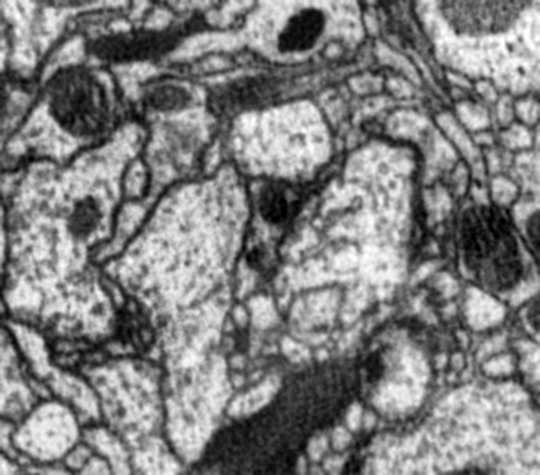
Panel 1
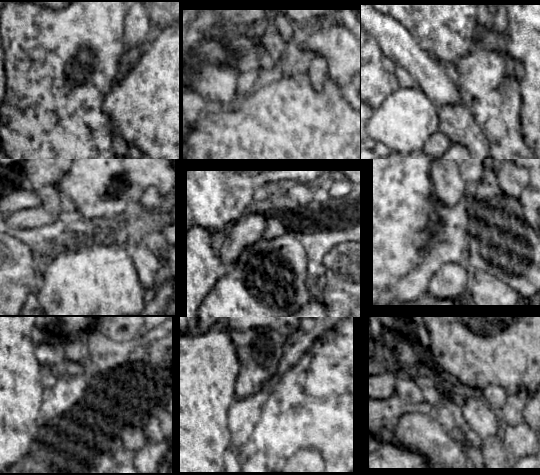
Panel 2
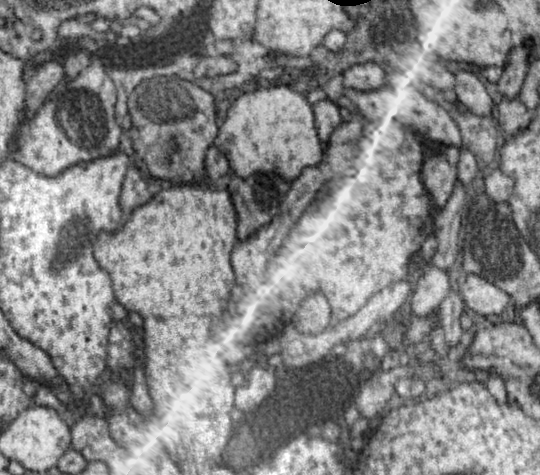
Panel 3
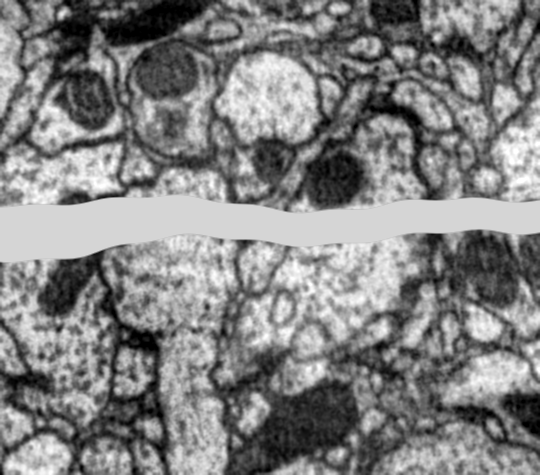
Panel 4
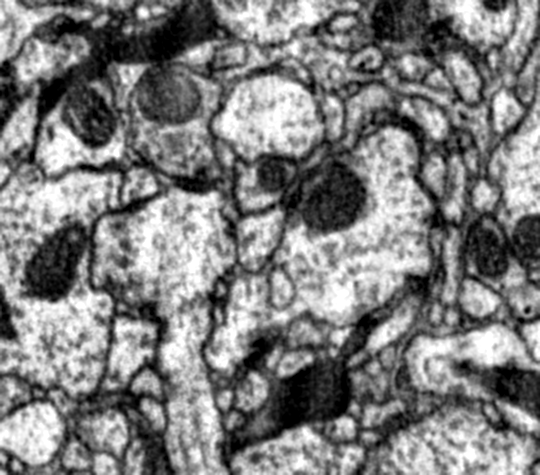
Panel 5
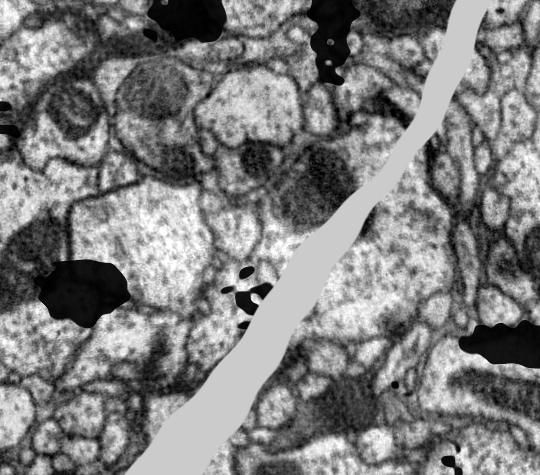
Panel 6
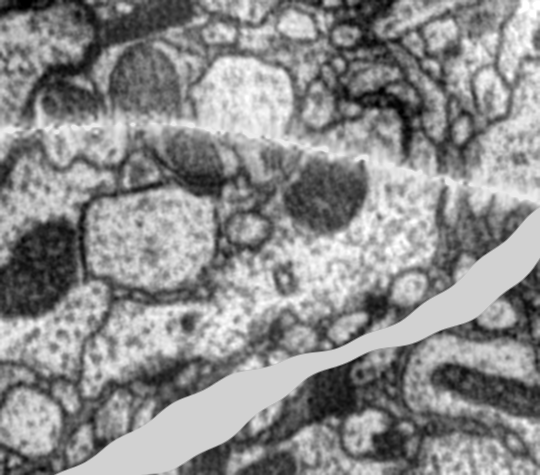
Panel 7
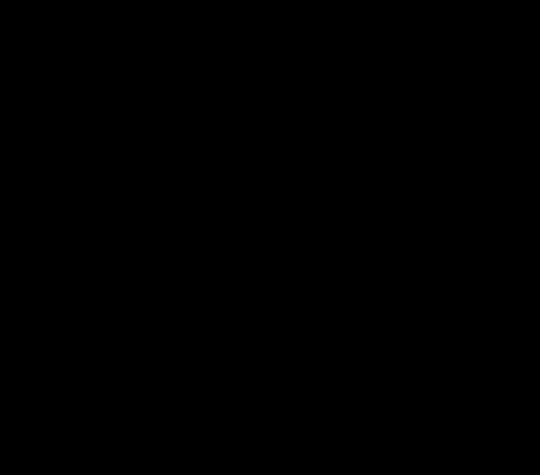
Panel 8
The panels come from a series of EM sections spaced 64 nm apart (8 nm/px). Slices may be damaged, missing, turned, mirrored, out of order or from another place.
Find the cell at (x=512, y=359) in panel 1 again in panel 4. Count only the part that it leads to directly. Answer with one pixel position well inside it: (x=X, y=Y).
(x=493, y=424)

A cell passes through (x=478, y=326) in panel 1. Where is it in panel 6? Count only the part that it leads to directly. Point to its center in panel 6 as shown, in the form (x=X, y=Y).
(x=497, y=312)

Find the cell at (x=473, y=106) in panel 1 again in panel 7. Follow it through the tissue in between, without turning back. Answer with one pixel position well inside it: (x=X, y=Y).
(x=442, y=37)

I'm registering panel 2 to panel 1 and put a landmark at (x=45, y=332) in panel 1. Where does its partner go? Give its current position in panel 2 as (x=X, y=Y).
(x=405, y=20)

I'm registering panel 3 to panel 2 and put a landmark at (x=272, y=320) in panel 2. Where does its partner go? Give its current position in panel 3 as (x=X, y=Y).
(x=276, y=172)

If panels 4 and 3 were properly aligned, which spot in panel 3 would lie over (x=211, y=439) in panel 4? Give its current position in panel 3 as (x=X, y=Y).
(x=213, y=412)

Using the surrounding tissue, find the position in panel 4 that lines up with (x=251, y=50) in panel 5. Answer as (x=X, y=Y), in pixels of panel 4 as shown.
(x=248, y=23)

